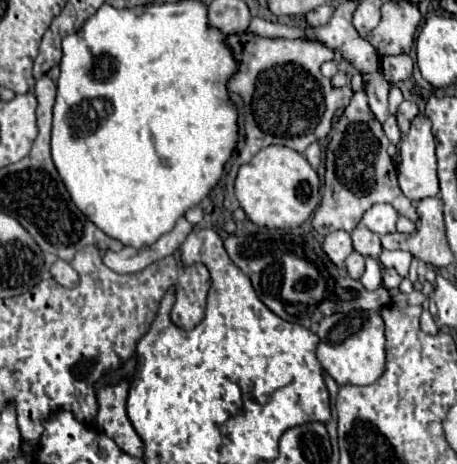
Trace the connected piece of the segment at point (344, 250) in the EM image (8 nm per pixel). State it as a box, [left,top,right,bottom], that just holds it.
[322,231,354,267]

